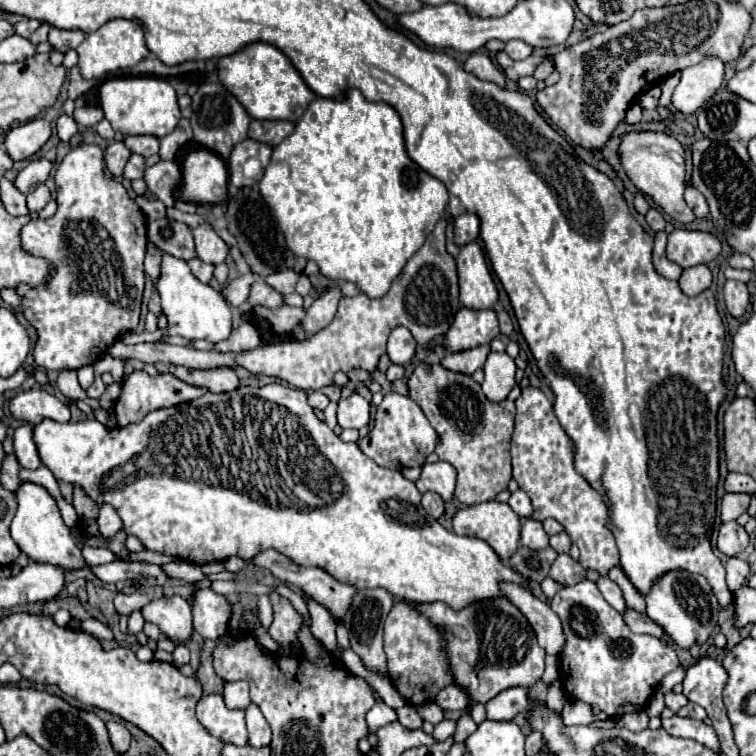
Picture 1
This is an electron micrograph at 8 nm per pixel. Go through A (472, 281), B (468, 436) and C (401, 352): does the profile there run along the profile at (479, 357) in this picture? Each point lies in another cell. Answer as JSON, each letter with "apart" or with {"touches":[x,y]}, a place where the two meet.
{"A":"apart","B":{"touches":[455,371]},"C":"apart"}

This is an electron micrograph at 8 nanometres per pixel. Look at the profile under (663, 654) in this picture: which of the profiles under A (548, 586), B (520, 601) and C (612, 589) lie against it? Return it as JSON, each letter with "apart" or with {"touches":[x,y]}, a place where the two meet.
{"A":{"touches":[557,592]},"B":{"touches":[562,627]},"C":{"touches":[605,599]}}

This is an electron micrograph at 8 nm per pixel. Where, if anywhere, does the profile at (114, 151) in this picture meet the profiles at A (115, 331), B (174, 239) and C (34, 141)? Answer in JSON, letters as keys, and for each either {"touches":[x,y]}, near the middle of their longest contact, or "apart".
{"A":{"touches":[105,165]},"B":"apart","C":"apart"}

